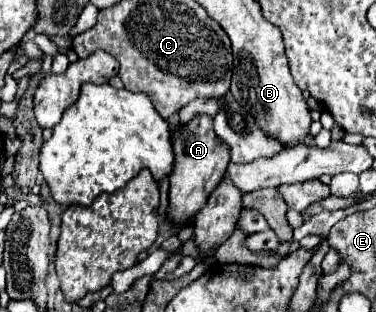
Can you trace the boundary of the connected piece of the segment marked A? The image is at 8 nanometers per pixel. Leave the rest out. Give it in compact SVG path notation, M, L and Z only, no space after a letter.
M199 114L191 122L181 124L181 128L173 134L173 150L175 150L175 168L169 176L171 188L169 188L167 218L179 226L191 220L199 212L199 208L203 208L209 194L225 176L231 154L229 146L223 140L219 140L219 136L213 132L213 118L207 114Z

